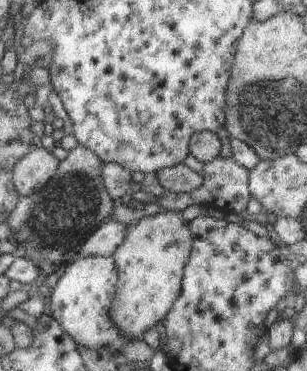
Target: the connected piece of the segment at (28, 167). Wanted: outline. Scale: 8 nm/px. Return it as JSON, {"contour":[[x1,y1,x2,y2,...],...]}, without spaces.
{"contour":[[44,147,35,148,16,166,16,187,22,195,33,196,56,177,62,160]]}

